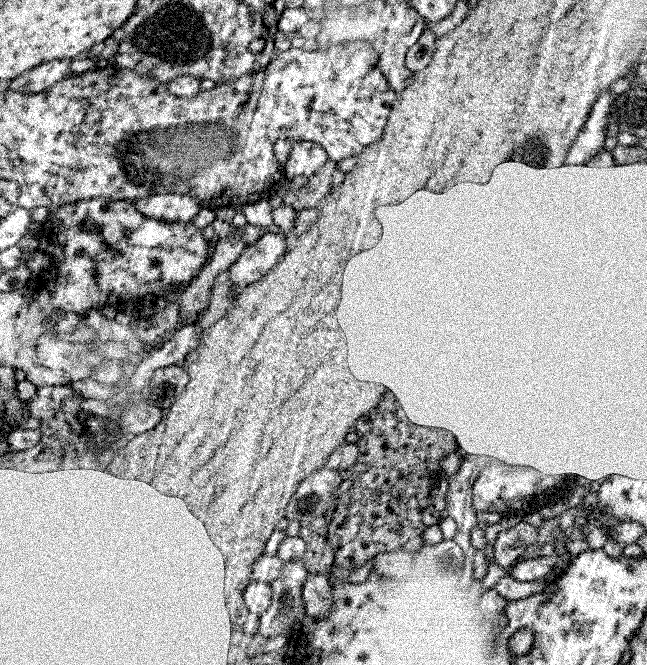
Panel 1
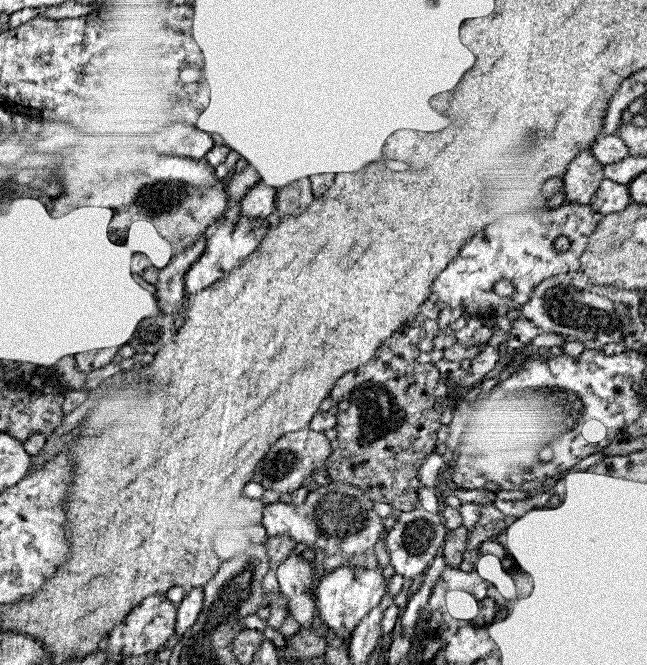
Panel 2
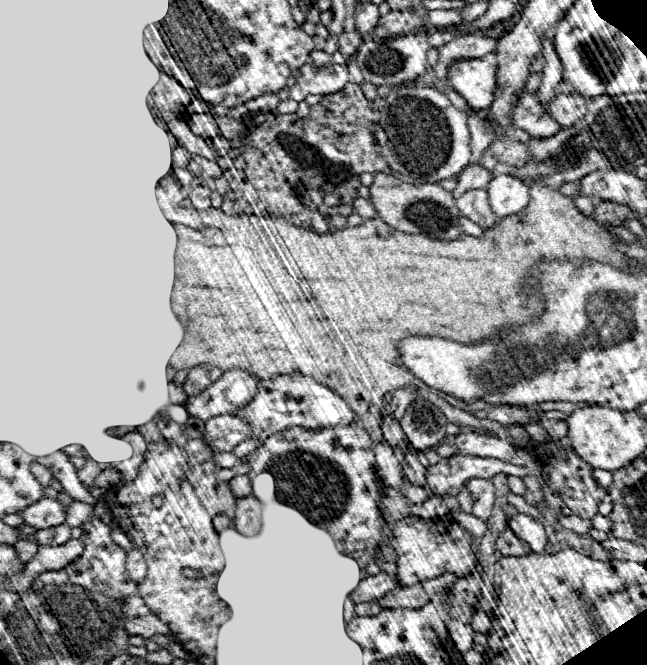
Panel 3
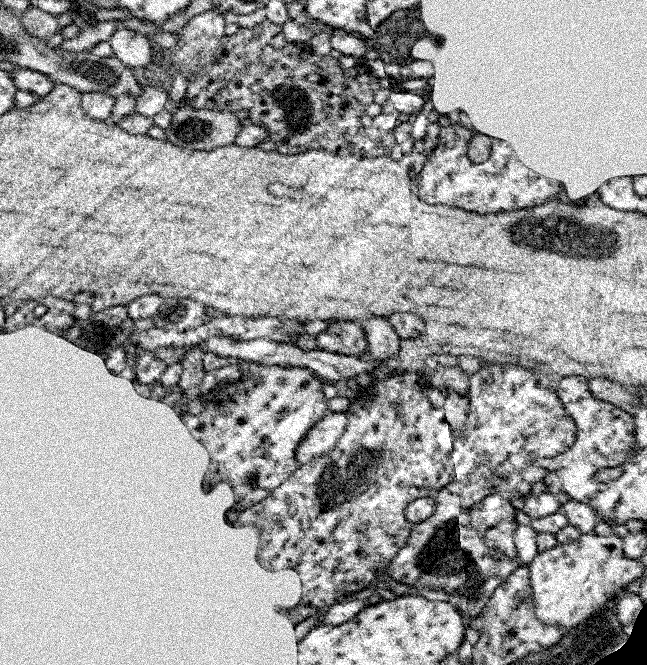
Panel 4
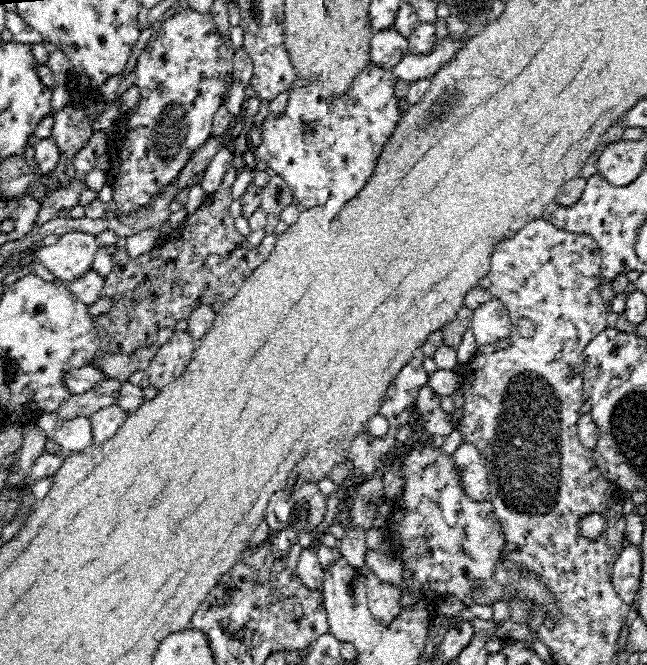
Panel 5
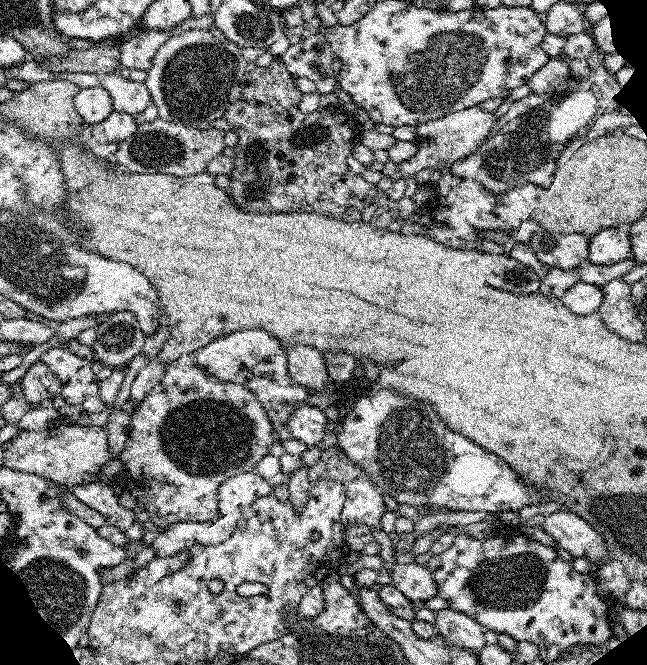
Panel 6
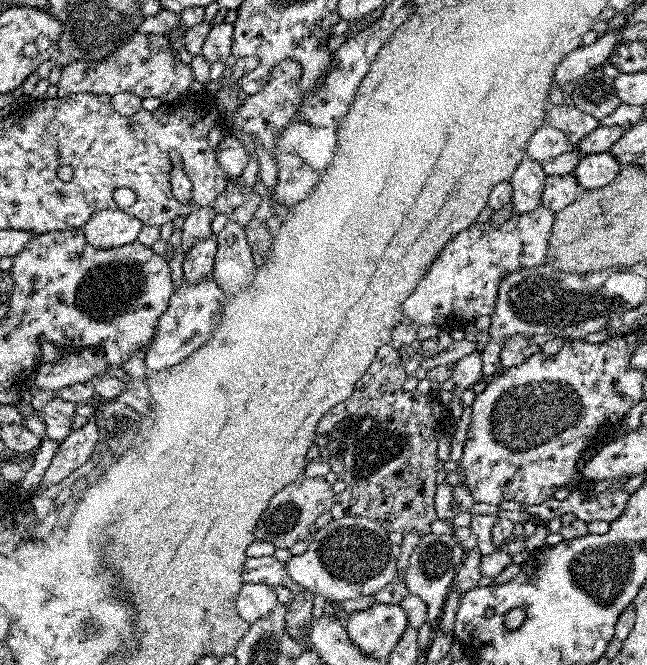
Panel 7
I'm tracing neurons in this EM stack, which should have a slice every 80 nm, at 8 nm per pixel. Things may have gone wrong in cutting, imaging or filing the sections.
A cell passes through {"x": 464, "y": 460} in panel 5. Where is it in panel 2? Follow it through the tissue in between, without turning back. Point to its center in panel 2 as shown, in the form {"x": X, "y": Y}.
{"x": 178, "y": 140}

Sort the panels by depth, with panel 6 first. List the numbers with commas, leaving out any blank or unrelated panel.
6, 3, 7, 2, 4, 1, 5

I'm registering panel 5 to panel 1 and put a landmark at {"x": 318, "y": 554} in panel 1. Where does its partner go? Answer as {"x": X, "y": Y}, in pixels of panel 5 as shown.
{"x": 109, "y": 371}

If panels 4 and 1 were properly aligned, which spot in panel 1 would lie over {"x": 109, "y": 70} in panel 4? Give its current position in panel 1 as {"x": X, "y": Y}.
{"x": 289, "y": 608}

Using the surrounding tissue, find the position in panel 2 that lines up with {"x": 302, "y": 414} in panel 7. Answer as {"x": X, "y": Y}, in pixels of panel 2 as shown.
{"x": 312, "y": 368}

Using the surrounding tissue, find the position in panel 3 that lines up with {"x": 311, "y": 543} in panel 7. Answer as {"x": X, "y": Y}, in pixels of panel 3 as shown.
{"x": 427, "y": 174}

